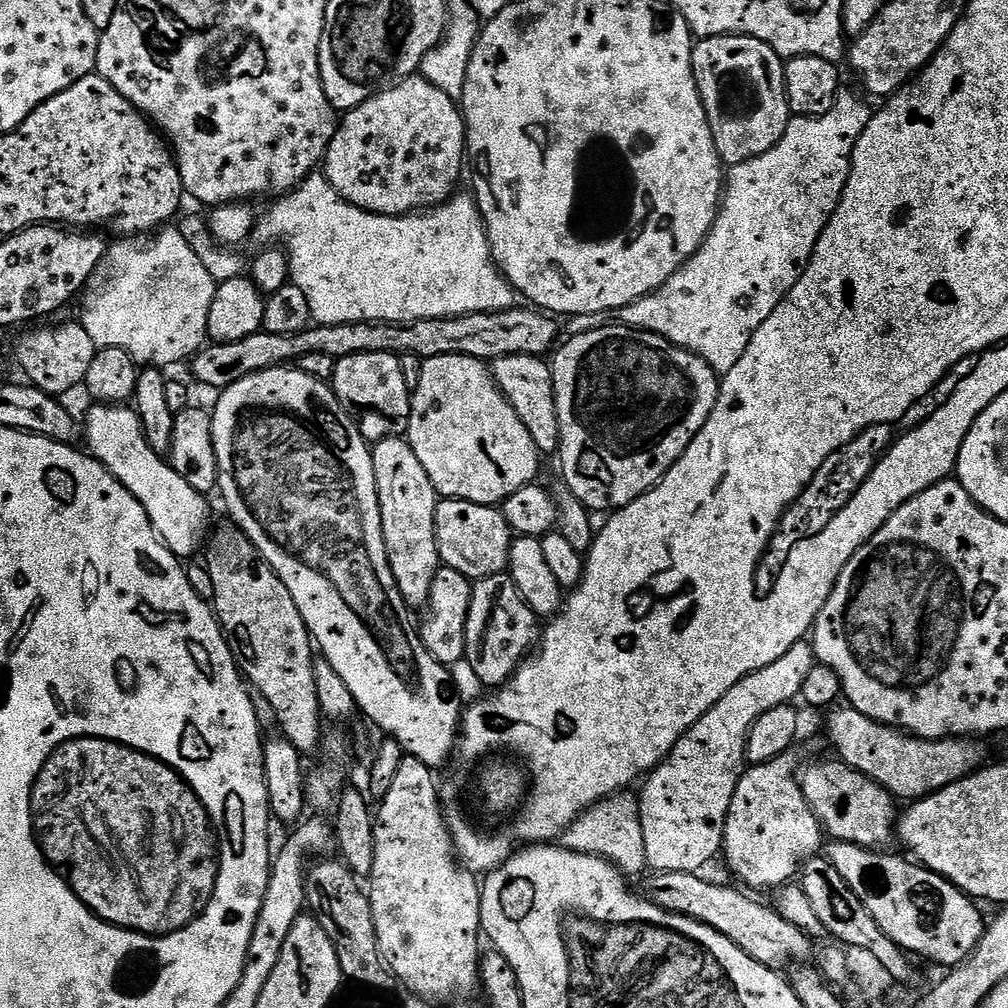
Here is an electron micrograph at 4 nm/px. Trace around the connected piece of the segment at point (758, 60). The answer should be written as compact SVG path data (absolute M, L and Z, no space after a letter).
M706 36L697 39L693 43L692 73L694 74L694 82L696 83L698 94L702 98L702 106L706 110L706 118L710 122L710 134L714 138L714 146L725 165L731 166L742 162L750 162L750 158L758 158L762 154L766 154L766 150L773 148L782 138L782 134L786 134L790 113L788 111L788 99L786 98L786 86L784 85L784 66L785 61L780 55L770 46L766 46L766 42L762 42L758 38L750 38L749 36Z

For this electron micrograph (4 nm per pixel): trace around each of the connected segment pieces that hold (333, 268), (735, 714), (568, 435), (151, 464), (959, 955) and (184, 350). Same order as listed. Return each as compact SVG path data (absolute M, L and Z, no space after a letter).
M317 170L312 175L301 180L295 188L283 195L278 204L274 205L268 212L268 220L261 219L258 224L258 236L268 240L273 236L282 245L283 251L288 254L288 274L291 283L296 285L302 294L306 294L306 302L310 302L310 314L317 325L322 324L349 324L350 322L362 322L363 320L374 320L381 324L413 324L419 320L437 320L438 318L450 318L451 316L469 316L479 312L507 312L509 308L517 303L518 296L511 284L504 279L496 259L492 257L488 231L484 229L484 220L480 217L480 207L476 205L471 195L453 195L452 199L445 204L438 204L419 214L407 216L379 216L373 212L362 210L350 202L346 202L330 186L323 171Z
M803 639L790 646L778 662L746 674L738 686L730 686L716 705L682 734L680 741L668 751L667 758L647 773L638 799L642 842L648 868L653 873L699 873L704 870L700 868L721 855L727 811L746 764L744 751L750 726L766 710L792 704L801 695L807 674L817 664L811 643Z
M601 326L590 330L586 334L568 336L565 339L565 344L562 345L563 343L561 343L555 349L550 360L552 381L554 382L554 398L558 410L558 430L560 431L558 457L560 456L560 472L564 475L561 476L562 482L585 508L593 513L604 512L603 514L611 513L617 508L625 508L627 504L637 500L643 492L649 492L671 470L674 462L678 462L678 458L682 458L686 446L690 446L690 442L694 442L698 430L702 430L702 426L706 426L706 418L710 418L710 414L718 402L721 381L718 373L700 356L694 355L693 352L687 352L685 348L679 348L676 344L671 344L669 340L658 334L642 332L638 328L611 327Z
M96 404L88 412L88 421L83 421L82 436L88 439L87 451L98 463L103 464L146 510L156 535L164 541L173 554L181 558L192 556L203 549L208 528L208 504L205 493L194 490L172 469L161 453L146 442L144 431L135 411L128 406Z
M832 842L827 848L826 859L832 863L834 870L838 870L838 874L842 874L842 878L846 878L858 902L862 902L862 906L870 910L870 918L878 922L882 934L889 936L899 948L903 948L913 957L925 956L936 964L955 966L967 960L978 946L980 939L984 937L986 919L984 920L983 914L976 909L979 908L977 901L959 888L955 888L943 876L925 868L923 864L913 862L911 859L903 860L900 856L887 856L887 851L863 848L857 844Z
M161 227L151 238L137 239L140 240L137 244L132 241L135 239L124 239L128 240L113 248L111 245L105 251L103 260L88 281L82 296L84 313L78 316L79 324L86 330L86 334L90 334L90 342L94 342L96 349L126 350L126 354L130 354L130 358L134 358L140 366L155 366L164 370L167 364L191 361L208 340L210 306L214 302L218 282L210 270L202 266L202 258L194 254L190 242L186 242L179 227Z

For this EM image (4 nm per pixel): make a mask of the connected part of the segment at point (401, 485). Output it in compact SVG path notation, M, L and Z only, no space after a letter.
M392 436L388 440L375 441L372 465L380 499L382 534L394 582L409 609L423 609L430 596L430 586L434 586L434 574L442 566L434 530L437 490L407 439Z

